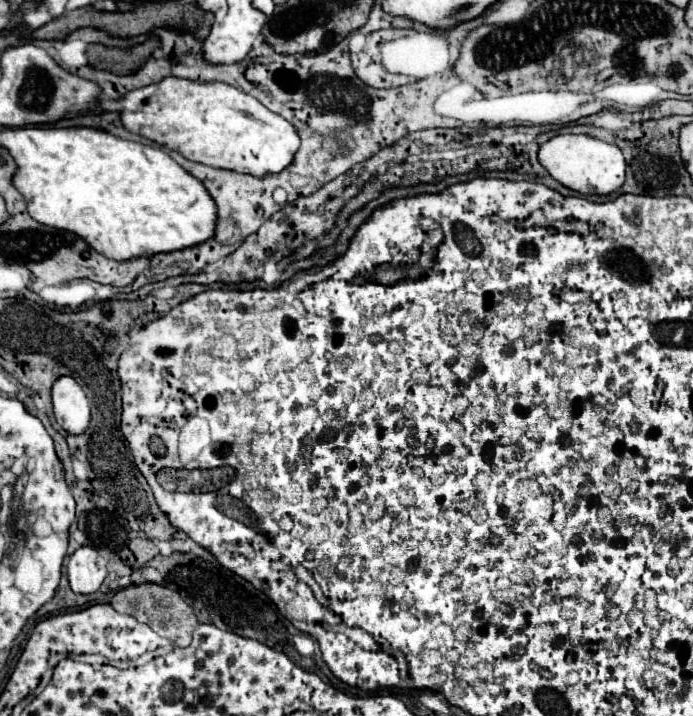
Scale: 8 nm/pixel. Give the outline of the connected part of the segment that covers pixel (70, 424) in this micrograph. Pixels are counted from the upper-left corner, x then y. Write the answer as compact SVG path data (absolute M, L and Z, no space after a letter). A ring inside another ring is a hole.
M61 376L53 384L53 408L57 424L67 434L81 434L89 428L91 420L91 406L87 404L87 396L83 388L71 378Z

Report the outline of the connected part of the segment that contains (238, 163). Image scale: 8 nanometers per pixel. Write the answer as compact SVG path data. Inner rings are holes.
M171 76L171 78L161 80L159 84L151 84L151 86L125 94L121 102L125 108L121 112L121 120L129 132L149 138L169 150L175 150L183 154L187 160L201 162L213 168L235 170L235 172L261 178L267 174L283 172L293 162L293 156L297 154L297 148L301 146L301 138L297 130L285 118L265 108L257 98L249 96L247 92L241 92L239 88L233 88L223 82L199 84L199 82Z

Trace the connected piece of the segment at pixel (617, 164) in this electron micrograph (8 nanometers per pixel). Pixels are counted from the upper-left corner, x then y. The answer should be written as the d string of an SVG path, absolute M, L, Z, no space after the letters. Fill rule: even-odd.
M561 134L545 142L539 150L539 162L545 170L563 186L579 194L609 196L621 188L625 182L625 158L615 144L585 136L585 134Z

